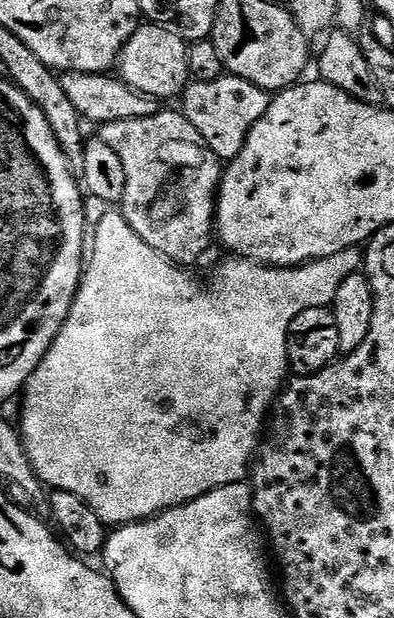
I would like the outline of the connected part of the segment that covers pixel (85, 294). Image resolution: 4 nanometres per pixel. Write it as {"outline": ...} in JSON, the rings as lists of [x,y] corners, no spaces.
{"outline":[[[121,212],[104,215],[99,220],[98,227],[95,230],[93,227],[88,265],[85,267],[68,320],[59,332],[58,339],[24,387],[20,433],[26,443],[30,462],[43,483],[54,490],[72,492],[72,496],[80,496],[80,500],[84,500],[84,504],[88,504],[88,508],[92,508],[92,512],[96,512],[96,516],[100,516],[100,520],[105,522],[107,527],[117,528],[127,526],[129,522],[143,522],[146,518],[154,518],[165,510],[171,510],[173,506],[182,506],[204,496],[210,490],[243,481],[247,477],[252,459],[260,446],[258,437],[262,434],[266,413],[273,402],[275,405],[288,378],[286,341],[292,320],[296,320],[296,316],[300,316],[300,312],[308,308],[333,307],[340,284],[344,284],[348,276],[359,273],[364,266],[364,254],[358,248],[336,252],[336,256],[315,258],[313,262],[291,267],[264,266],[260,262],[237,256],[227,259],[227,262],[222,262],[215,268],[214,275],[207,282],[201,282],[189,274],[189,269],[170,262],[163,254],[156,252],[156,248],[144,244],[144,240],[140,240],[140,236],[132,232],[128,220]]]}

